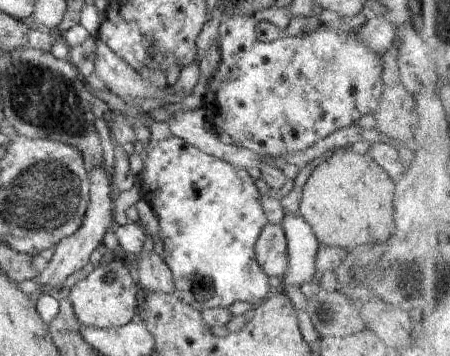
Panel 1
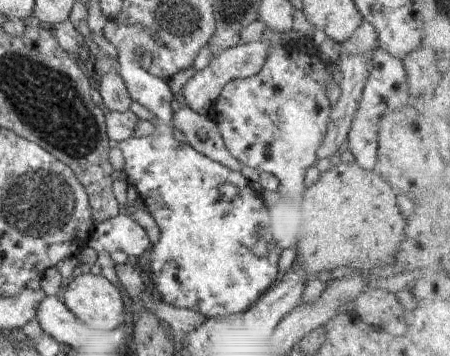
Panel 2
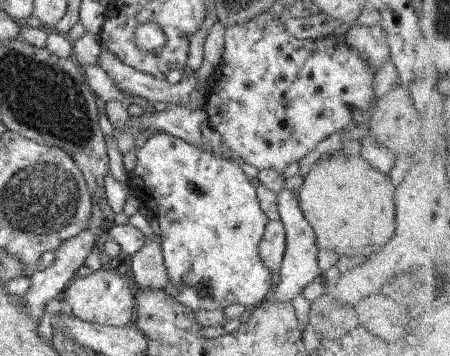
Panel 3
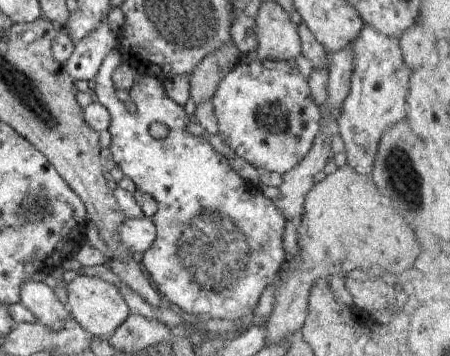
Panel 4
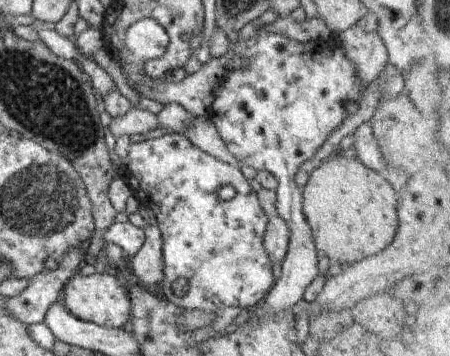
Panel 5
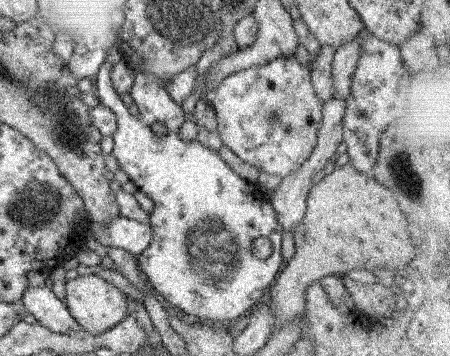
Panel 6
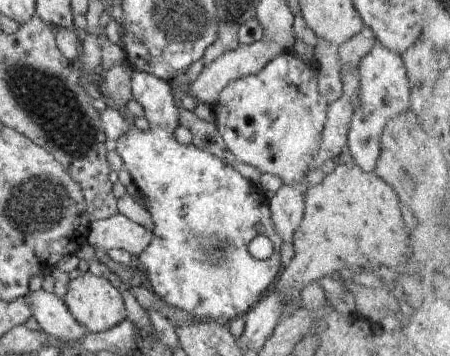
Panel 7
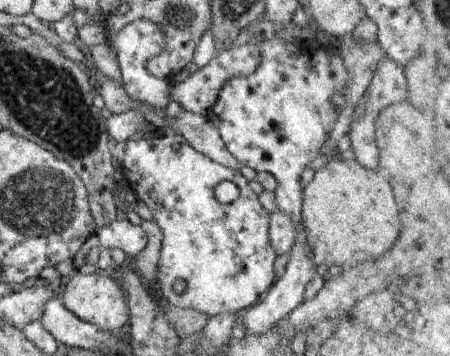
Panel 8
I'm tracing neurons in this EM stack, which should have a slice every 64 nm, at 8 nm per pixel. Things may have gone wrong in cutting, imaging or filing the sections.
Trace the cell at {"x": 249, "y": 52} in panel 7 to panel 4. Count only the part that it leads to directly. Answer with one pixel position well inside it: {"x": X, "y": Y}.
{"x": 278, "y": 40}

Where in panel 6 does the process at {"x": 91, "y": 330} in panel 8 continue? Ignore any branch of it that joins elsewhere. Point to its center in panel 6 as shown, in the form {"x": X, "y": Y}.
{"x": 53, "y": 314}

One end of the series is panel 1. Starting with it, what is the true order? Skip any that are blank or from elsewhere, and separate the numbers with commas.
1, 3, 5, 8, 2, 7, 6, 4

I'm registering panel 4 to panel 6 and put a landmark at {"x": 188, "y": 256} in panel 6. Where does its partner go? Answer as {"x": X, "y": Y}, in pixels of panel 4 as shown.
{"x": 188, "y": 256}

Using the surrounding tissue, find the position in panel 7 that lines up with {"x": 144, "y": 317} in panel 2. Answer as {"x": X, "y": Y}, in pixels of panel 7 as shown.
{"x": 144, "y": 317}

